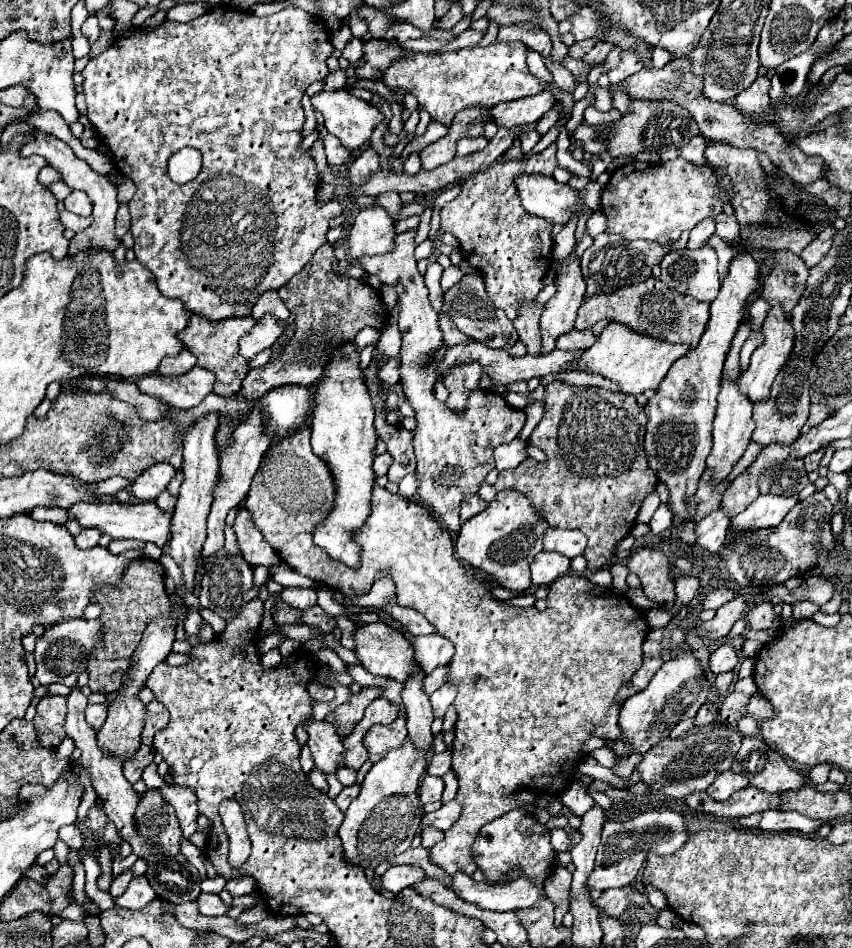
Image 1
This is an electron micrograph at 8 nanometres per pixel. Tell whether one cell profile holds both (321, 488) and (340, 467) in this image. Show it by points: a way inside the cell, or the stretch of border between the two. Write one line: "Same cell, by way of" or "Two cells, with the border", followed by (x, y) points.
Two cells, with the border (310, 442), (313, 452), (329, 467), (335, 485), (332, 510), (315, 527)

